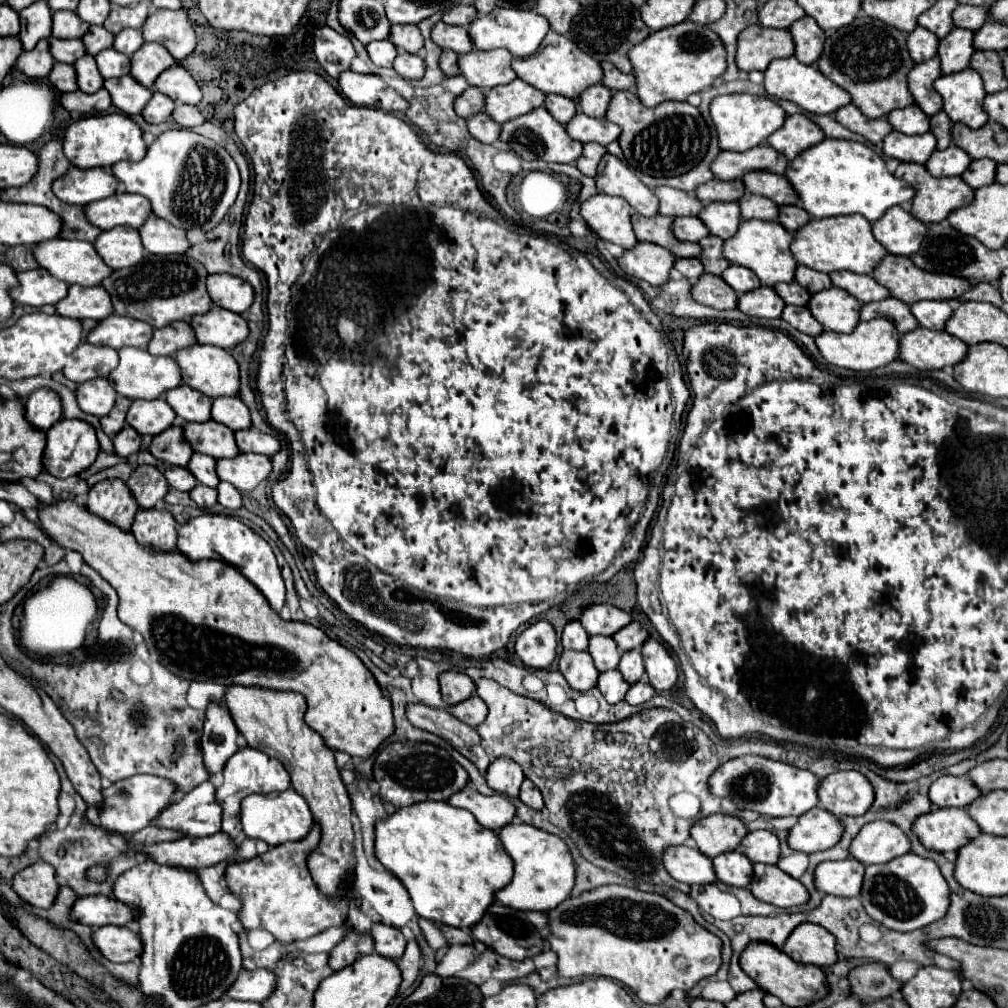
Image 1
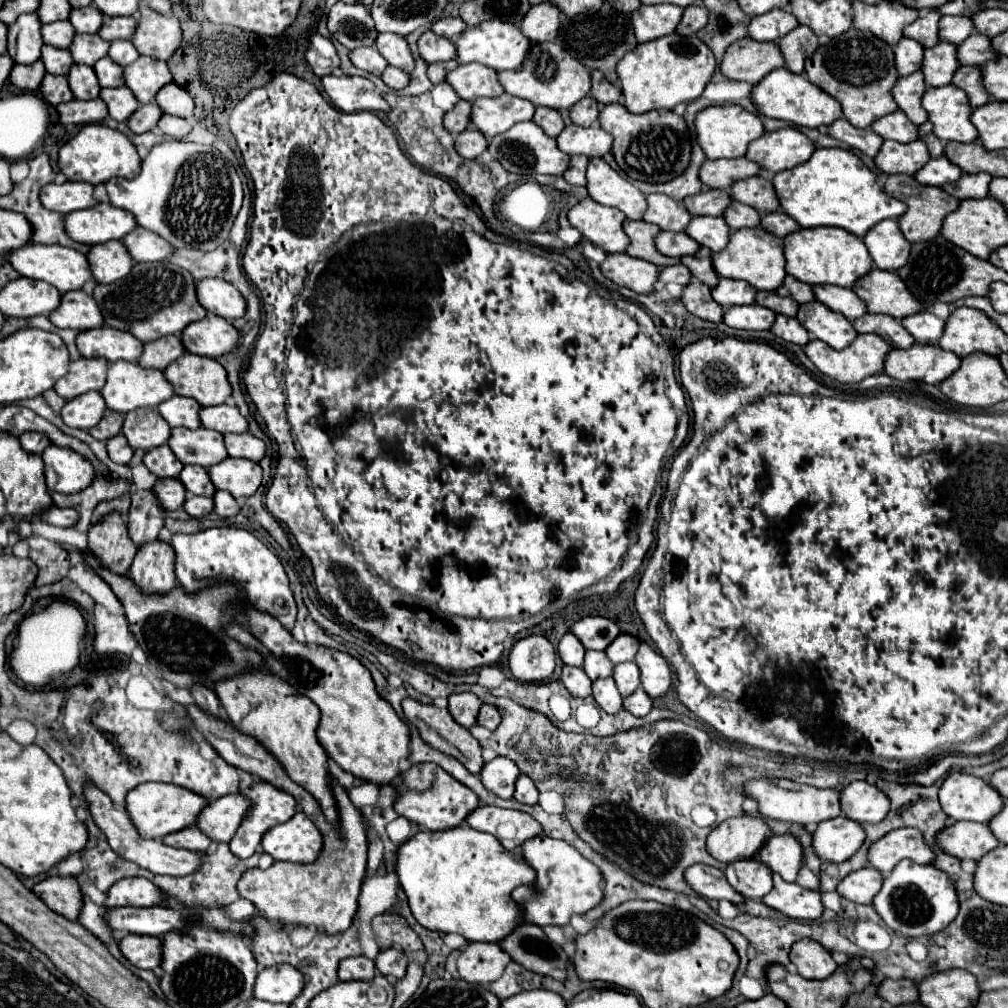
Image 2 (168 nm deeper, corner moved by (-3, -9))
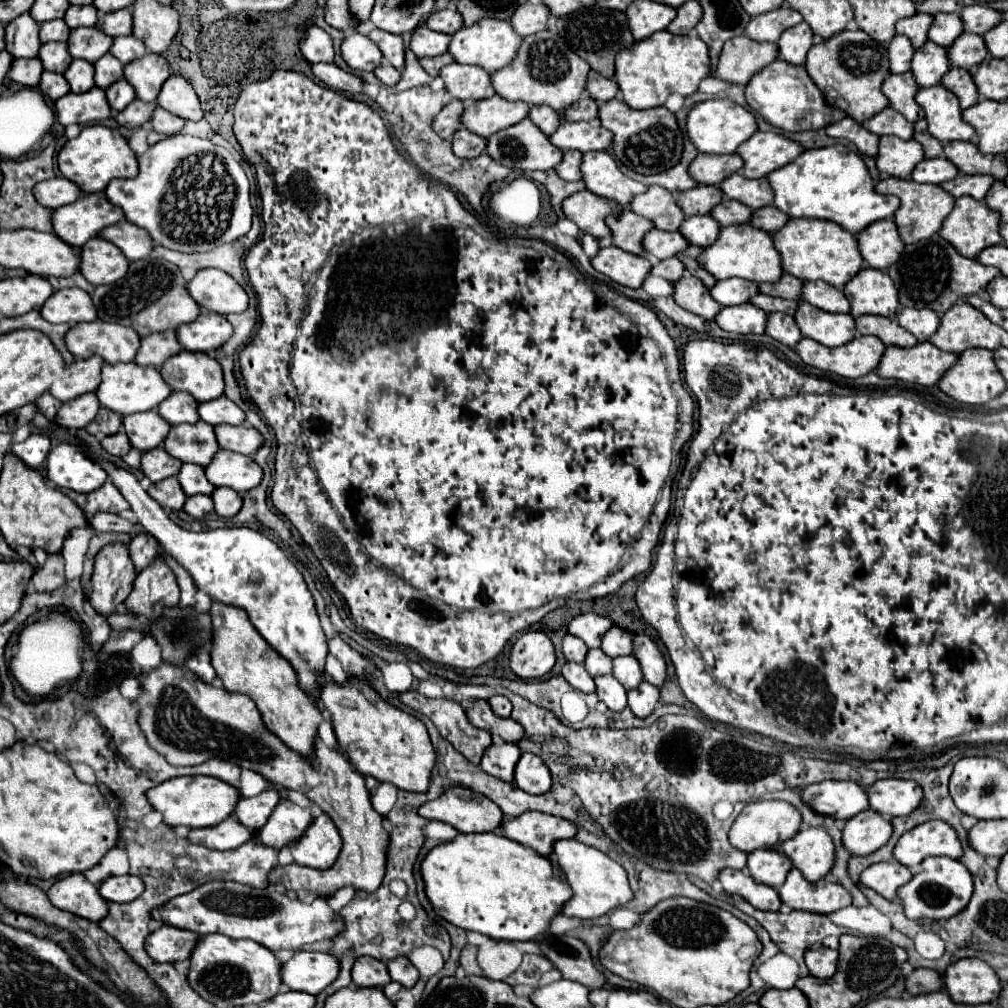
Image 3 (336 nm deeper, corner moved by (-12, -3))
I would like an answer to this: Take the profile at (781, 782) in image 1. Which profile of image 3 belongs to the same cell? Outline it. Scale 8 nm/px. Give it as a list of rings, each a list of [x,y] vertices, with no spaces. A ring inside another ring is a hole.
[[[821,781],[801,789],[801,799],[817,813],[833,819],[849,819],[869,809],[865,789],[855,781]]]

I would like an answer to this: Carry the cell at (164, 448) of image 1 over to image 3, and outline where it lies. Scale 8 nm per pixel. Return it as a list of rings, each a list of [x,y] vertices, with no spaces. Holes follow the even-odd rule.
[[[163,447],[145,451],[143,459],[141,459],[141,469],[153,483],[161,481],[161,479],[167,479],[171,475],[177,475],[181,465],[183,463],[179,459],[171,457]]]

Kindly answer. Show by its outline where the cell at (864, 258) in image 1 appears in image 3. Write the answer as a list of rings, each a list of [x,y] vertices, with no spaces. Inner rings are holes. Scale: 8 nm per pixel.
[[[791,219],[783,229],[773,233],[773,241],[783,257],[783,271],[799,277],[801,281],[823,279],[843,289],[849,279],[853,279],[853,275],[863,269],[857,237],[833,221]]]

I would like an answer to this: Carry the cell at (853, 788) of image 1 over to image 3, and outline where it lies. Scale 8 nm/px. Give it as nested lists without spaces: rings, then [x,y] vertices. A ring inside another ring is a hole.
[[[881,779],[867,787],[869,807],[885,819],[909,815],[921,803],[921,789],[905,779]]]

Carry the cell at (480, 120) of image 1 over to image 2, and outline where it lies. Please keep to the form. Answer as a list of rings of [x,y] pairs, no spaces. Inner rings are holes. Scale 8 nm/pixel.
[[[468,127],[466,131],[456,135],[454,145],[456,145],[456,153],[460,153],[460,157],[476,159],[482,151],[486,151],[488,141],[486,141],[486,137],[478,129]]]

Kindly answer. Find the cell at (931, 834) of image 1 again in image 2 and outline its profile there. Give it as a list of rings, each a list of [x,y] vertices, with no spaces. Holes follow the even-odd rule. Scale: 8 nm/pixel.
[[[958,821],[956,825],[946,827],[938,833],[938,843],[944,851],[948,851],[948,855],[980,861],[980,857],[998,847],[1000,841],[994,837],[986,823]]]

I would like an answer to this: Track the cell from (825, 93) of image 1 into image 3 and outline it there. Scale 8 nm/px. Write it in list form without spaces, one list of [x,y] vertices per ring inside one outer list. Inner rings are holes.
[[[775,59],[773,65],[765,67],[755,75],[745,89],[745,97],[751,109],[761,113],[765,121],[769,121],[773,127],[799,133],[799,131],[809,131],[809,129],[823,129],[829,123],[835,123],[845,117],[845,111],[827,103],[823,93],[817,89],[805,67],[801,65],[791,65],[783,59]]]

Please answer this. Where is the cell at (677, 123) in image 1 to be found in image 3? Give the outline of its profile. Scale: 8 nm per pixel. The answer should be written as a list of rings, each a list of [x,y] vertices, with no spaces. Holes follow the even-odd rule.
[[[613,99],[599,107],[599,119],[605,129],[613,133],[613,149],[617,159],[641,175],[653,175],[675,167],[683,155],[683,133],[677,125],[675,113],[667,107],[637,111],[627,103]]]

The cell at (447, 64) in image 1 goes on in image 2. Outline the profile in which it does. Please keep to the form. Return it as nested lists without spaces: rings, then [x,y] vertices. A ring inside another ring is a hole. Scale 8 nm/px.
[[[432,63],[432,65],[428,65],[428,79],[432,83],[442,83],[444,81],[444,73],[448,73],[446,63]]]

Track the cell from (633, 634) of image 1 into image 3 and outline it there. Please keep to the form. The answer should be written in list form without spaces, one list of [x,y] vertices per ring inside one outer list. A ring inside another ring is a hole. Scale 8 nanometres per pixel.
[[[611,627],[609,635],[605,635],[601,649],[611,657],[631,655],[633,653],[633,635],[621,627]]]

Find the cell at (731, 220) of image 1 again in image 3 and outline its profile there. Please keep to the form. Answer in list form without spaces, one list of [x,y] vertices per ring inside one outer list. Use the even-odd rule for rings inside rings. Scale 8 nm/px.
[[[699,215],[699,217],[687,217],[685,223],[681,223],[679,231],[689,239],[691,245],[709,247],[717,241],[721,225],[711,215]]]

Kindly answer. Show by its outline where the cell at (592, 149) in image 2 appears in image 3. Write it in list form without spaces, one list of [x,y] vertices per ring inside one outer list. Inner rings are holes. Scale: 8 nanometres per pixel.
[[[563,121],[561,127],[549,139],[555,143],[555,147],[563,151],[579,149],[581,153],[587,153],[587,151],[605,151],[613,141],[613,133],[601,125],[593,125],[587,121],[577,123]]]

